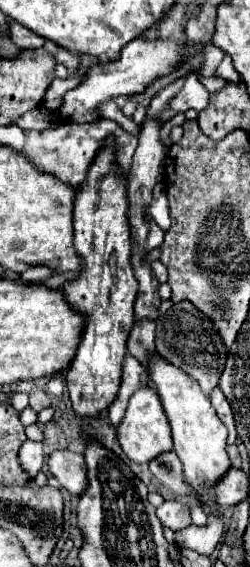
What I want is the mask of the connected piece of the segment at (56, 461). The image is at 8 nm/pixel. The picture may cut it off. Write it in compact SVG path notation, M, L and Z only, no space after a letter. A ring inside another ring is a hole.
M54 451L48 457L48 467L50 473L68 489L72 495L80 497L86 487L86 461L82 453L72 453L72 451Z

